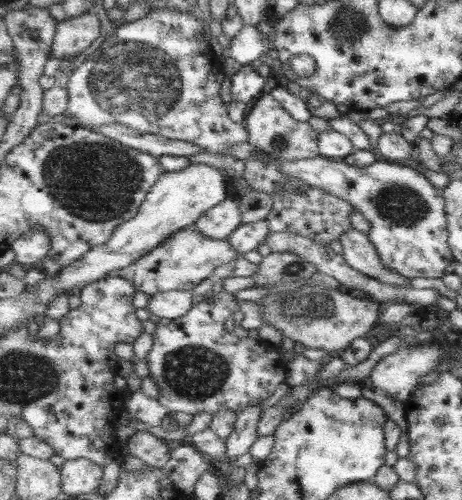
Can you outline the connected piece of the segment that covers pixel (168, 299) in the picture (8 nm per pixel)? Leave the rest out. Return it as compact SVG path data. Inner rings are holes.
M192 291L158 292L151 295L147 310L152 315L168 318L173 321L188 314L190 309L197 304L198 300L199 298Z

